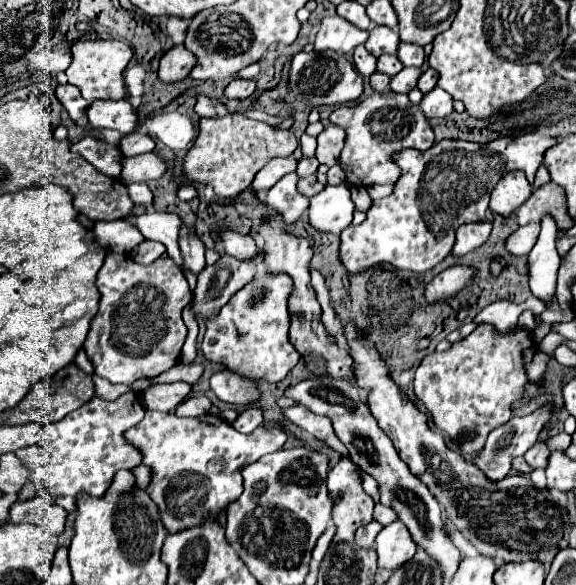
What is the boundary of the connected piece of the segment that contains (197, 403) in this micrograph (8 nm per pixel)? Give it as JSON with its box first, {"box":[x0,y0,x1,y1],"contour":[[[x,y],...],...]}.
{"box":[175,395,211,417],"contour":[[[199,395],[199,397],[191,397],[185,403],[181,403],[175,413],[179,417],[195,417],[195,415],[208,413],[211,407],[211,401],[207,397],[203,397],[203,395]]]}

